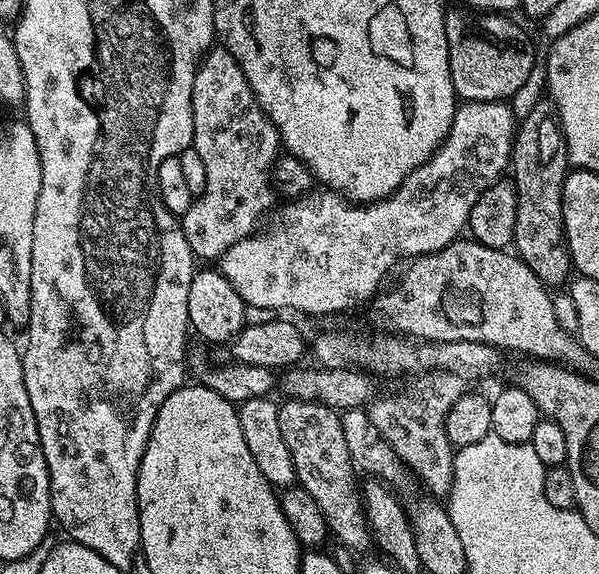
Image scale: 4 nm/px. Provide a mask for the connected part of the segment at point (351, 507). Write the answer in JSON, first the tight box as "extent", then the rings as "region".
{"extent":[278,400,374,552],"region":[[[288,400],[285,403],[285,406],[281,405],[278,409],[278,424],[282,427],[282,440],[286,440],[286,448],[290,448],[292,453],[298,485],[306,492],[310,492],[310,496],[314,498],[314,504],[318,504],[325,520],[328,521],[331,537],[337,538],[343,549],[353,552],[368,549],[371,551],[374,546],[374,539],[368,528],[368,519],[364,517],[362,490],[358,482],[356,486],[358,471],[352,464],[350,448],[346,448],[346,438],[342,436],[340,414],[328,406],[323,406],[320,402]]]}

